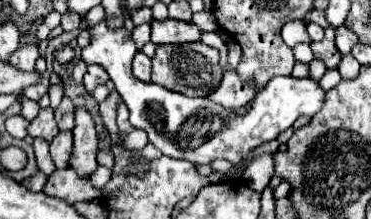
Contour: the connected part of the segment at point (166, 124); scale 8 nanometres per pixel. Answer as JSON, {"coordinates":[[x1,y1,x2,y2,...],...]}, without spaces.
{"coordinates":[[105,21,91,29,91,45,81,51,85,63,97,63,115,83,121,99,129,107,129,121,133,127,147,131,149,141,167,157,185,159,193,165,207,165,215,159,225,159,231,165,239,165,255,147,277,139,279,133,287,131,297,117,313,117,325,101,325,93,319,83,305,77,273,77,265,87,257,91,253,101,245,105,245,113,237,115,235,109,219,107,209,99,195,99,167,91,155,83,143,83,135,79,131,71,131,59,135,55,135,43,127,29,111,31]]}

